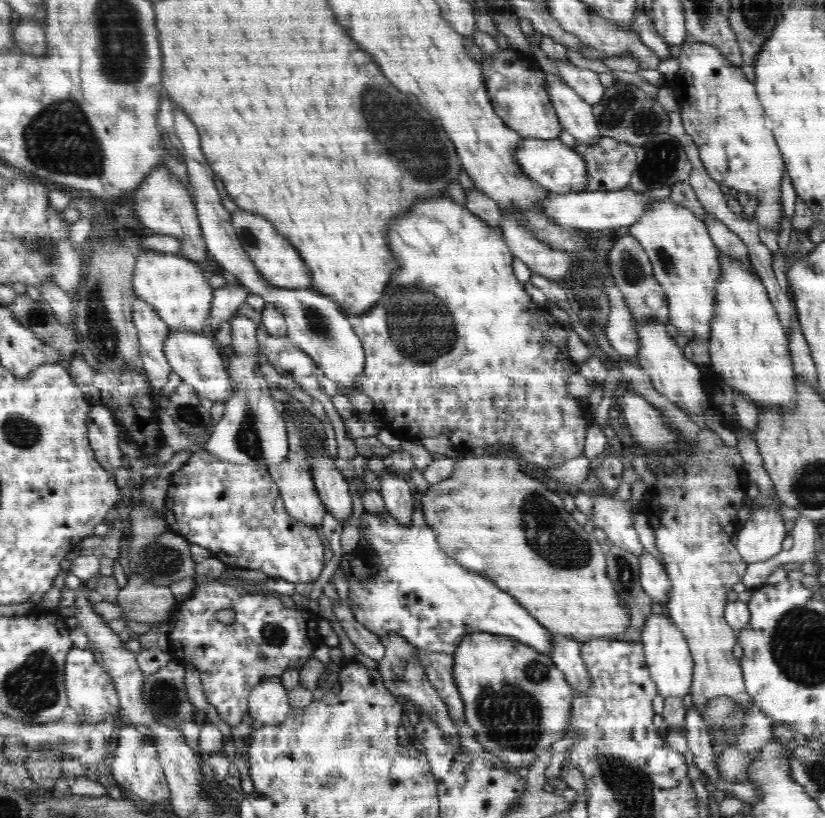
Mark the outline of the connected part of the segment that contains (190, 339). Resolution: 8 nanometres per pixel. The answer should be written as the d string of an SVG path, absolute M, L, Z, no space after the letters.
M188 329L170 330L163 342L164 356L167 358L174 374L178 374L183 383L189 384L199 397L214 402L226 401L232 396L232 380L224 369L222 350L207 331L197 333Z

